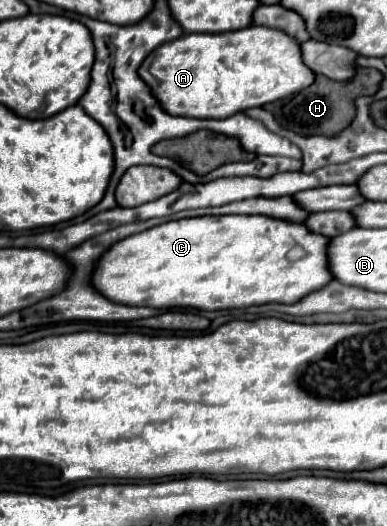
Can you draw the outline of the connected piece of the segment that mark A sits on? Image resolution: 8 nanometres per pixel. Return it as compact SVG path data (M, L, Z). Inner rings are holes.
M246 26L222 34L182 34L158 46L142 62L138 74L168 114L186 118L234 116L300 92L314 80L312 70L302 62L296 40L266 26Z

